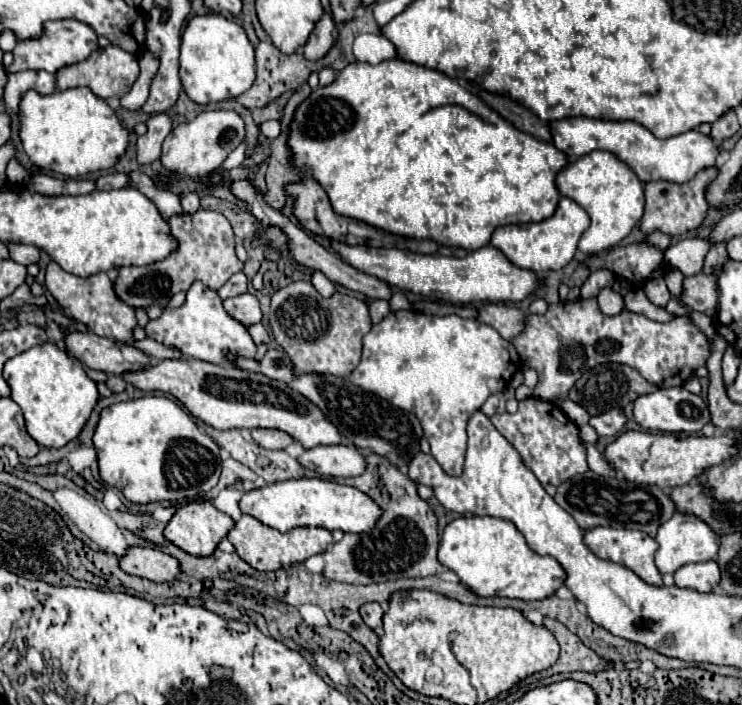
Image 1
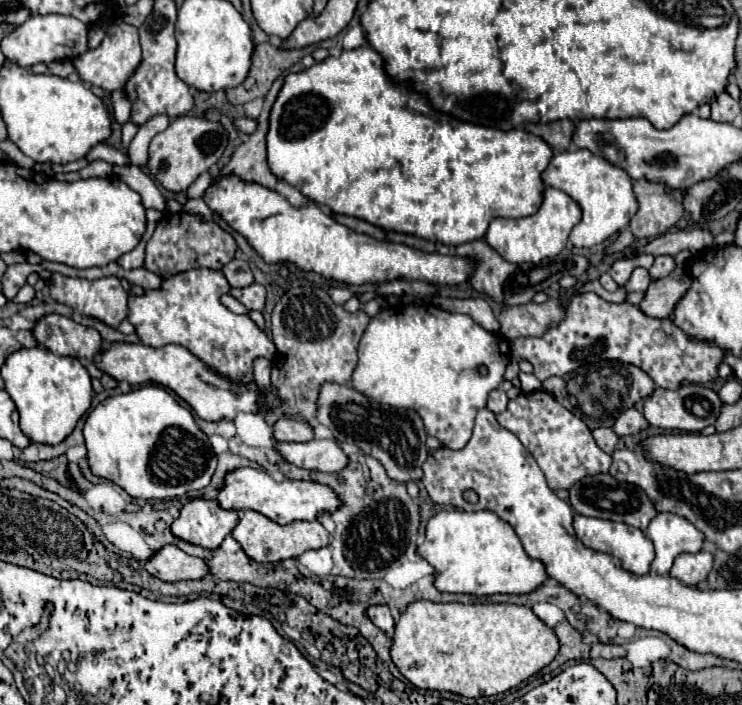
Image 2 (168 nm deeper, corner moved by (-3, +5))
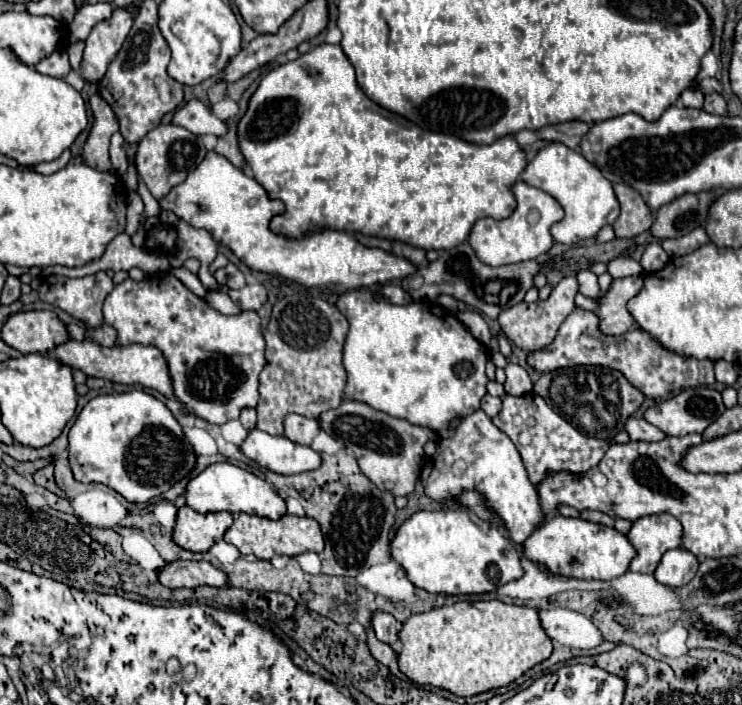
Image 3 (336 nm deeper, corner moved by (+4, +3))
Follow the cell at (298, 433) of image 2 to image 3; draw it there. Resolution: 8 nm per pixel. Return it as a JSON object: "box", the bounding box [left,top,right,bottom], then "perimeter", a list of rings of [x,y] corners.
{"box":[283,415,321,445],"perimeter":[[[301,415],[285,417],[283,427],[285,427],[283,435],[287,439],[291,439],[293,443],[299,443],[299,445],[311,445],[315,435],[321,431],[317,419],[307,419],[307,417],[301,417]]]}

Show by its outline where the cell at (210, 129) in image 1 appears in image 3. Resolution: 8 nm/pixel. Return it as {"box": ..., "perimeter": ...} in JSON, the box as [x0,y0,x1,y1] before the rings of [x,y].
{"box":[135,123,207,199],"perimeter":[[[169,123],[169,125],[155,127],[153,131],[149,131],[139,141],[135,167],[137,167],[139,177],[149,187],[151,195],[155,199],[161,199],[161,197],[165,197],[169,193],[169,189],[181,185],[181,181],[185,181],[185,177],[205,159],[205,155],[207,155],[207,149],[203,145],[201,135],[193,135],[185,127]]]}

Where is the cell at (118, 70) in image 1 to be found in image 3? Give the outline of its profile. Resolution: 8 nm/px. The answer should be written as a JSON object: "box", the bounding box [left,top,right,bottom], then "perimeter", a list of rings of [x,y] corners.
{"box":[81,9,133,83],"perimeter":[[[115,9],[113,17],[101,21],[93,27],[89,37],[85,39],[85,53],[81,61],[81,77],[85,83],[97,83],[105,77],[105,69],[109,69],[109,61],[117,57],[117,49],[121,49],[123,41],[129,35],[133,25],[133,15],[125,9]]]}

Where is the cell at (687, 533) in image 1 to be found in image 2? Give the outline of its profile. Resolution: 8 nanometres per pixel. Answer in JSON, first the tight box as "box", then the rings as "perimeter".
{"box":[644,513,704,575],"perimeter":[[[658,513],[644,535],[656,549],[656,559],[650,565],[652,575],[668,575],[676,555],[698,553],[704,545],[704,535],[688,519],[674,513]]]}

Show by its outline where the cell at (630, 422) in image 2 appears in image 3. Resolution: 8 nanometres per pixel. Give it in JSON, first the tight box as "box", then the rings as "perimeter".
{"box":[625,417,665,441],"perimeter":[[[629,417],[629,421],[625,421],[625,431],[629,433],[631,441],[661,441],[661,439],[665,439],[665,433],[659,431],[657,427],[653,427],[651,423],[647,423],[645,419]]]}

